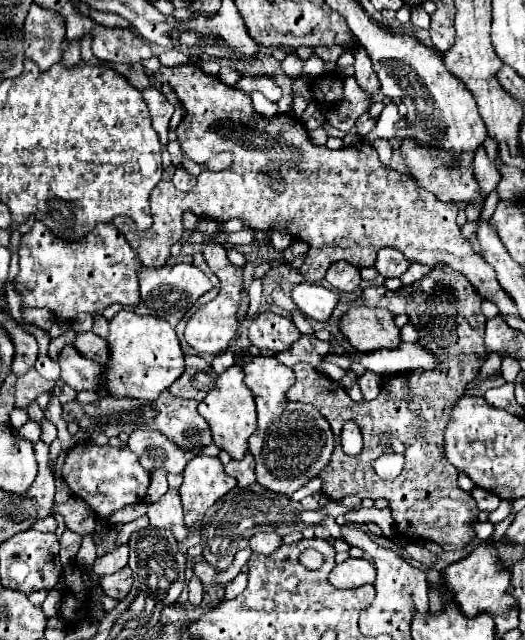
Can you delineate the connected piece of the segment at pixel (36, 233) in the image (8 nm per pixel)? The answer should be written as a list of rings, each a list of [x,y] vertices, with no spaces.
[[[35,221],[31,231],[21,237],[19,267],[17,289],[23,295],[23,307],[47,307],[57,317],[75,319],[79,313],[101,315],[113,303],[139,305],[137,273],[141,261],[111,223],[99,223],[83,241],[67,243],[53,237],[41,221]]]

